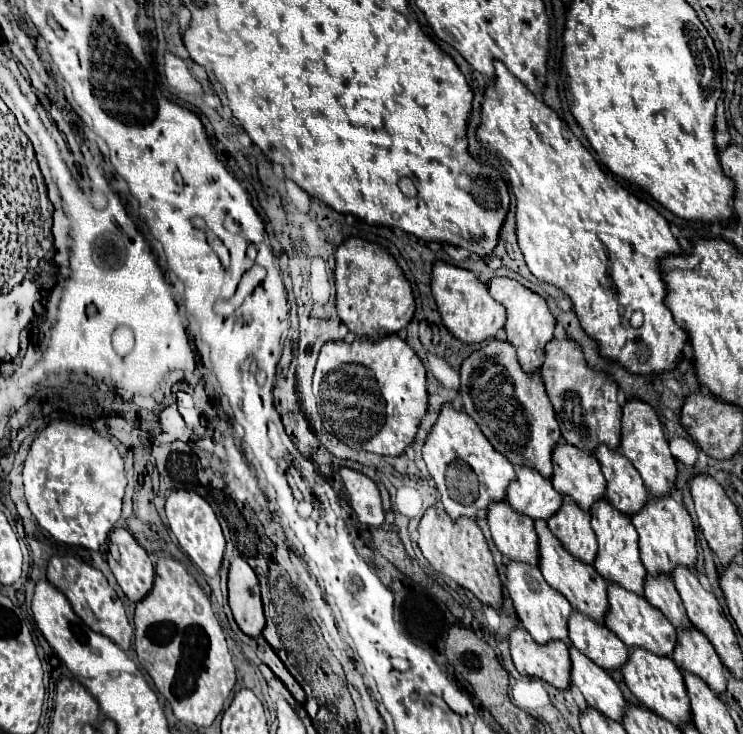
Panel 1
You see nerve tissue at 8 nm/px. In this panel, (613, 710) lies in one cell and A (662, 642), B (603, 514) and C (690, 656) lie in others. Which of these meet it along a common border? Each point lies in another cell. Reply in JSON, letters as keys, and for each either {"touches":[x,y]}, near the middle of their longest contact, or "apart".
{"A":"apart","B":"apart","C":"apart"}

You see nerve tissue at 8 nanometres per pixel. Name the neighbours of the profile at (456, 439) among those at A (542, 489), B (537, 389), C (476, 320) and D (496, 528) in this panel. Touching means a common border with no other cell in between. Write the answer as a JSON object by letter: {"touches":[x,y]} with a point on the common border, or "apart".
{"A":{"touches":[510,481]},"B":{"touches":[487,438]},"C":"apart","D":{"touches":[494,502]}}

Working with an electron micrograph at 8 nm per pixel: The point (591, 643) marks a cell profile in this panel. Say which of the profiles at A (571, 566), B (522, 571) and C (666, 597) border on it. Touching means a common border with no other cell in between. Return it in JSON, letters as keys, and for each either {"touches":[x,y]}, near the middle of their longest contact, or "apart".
{"A":{"touches":[588,615]},"B":{"touches":[567,625]},"C":"apart"}

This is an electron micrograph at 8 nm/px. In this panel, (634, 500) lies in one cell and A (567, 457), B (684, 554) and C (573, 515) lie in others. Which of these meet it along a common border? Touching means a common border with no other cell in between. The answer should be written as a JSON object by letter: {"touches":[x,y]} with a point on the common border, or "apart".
{"A":{"touches":[602,473]},"B":{"touches":[641,506]},"C":"apart"}

